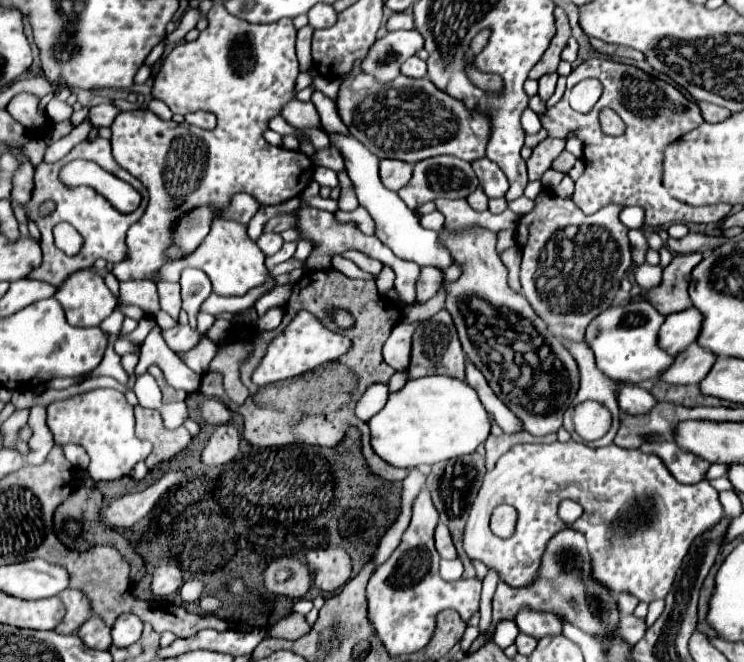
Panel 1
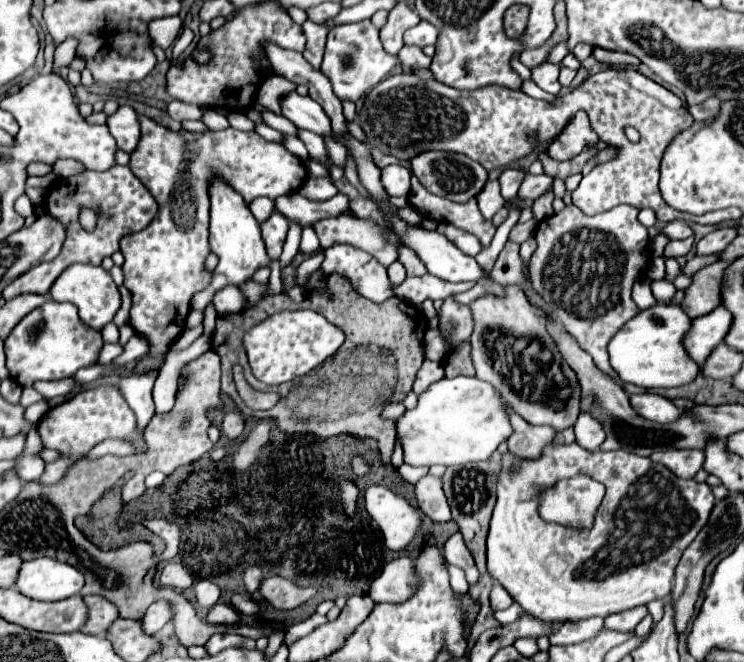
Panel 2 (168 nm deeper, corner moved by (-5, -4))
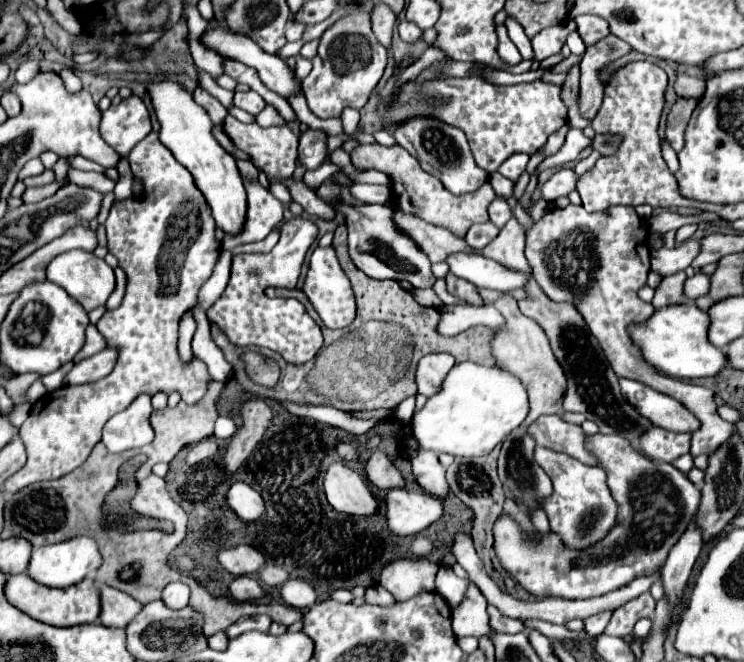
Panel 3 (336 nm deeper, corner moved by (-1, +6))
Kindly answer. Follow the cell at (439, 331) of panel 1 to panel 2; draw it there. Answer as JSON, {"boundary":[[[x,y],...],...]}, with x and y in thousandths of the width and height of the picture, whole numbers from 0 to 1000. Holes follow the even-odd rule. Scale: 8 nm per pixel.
{"boundary":[[[599,450],[594,465],[591,465],[591,495],[597,498],[597,505],[605,514],[605,529],[610,529],[616,523],[616,517],[629,514],[634,505],[634,468],[624,459],[616,459],[610,450]]]}

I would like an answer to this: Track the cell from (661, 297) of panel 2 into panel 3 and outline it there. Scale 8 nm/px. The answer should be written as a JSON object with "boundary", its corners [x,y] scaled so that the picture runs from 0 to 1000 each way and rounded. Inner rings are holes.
{"boundary":[[[935,411],[930,420],[922,423],[922,429],[919,429],[919,447],[925,453],[935,453],[938,447],[944,447],[944,444],[952,441],[952,432],[954,432],[954,420],[946,417],[946,414],[941,414],[941,411]]]}

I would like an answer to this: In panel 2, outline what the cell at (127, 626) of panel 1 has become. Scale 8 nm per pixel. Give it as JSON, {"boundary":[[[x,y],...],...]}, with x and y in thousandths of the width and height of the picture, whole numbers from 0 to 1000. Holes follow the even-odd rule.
{"boundary":[[[223,906],[207,909],[207,912],[199,918],[196,931],[191,934],[194,955],[199,955],[199,958],[210,958],[215,949],[220,949],[220,946],[231,937],[231,927],[234,927],[234,924],[231,924],[228,909],[223,909]]]}

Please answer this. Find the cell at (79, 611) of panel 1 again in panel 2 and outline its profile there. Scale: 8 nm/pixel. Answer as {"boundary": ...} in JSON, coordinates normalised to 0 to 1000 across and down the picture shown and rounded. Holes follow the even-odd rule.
{"boundary":[[[113,900],[113,909],[118,912],[118,940],[110,949],[113,958],[129,958],[140,961],[153,937],[159,937],[156,915],[137,900]]]}

